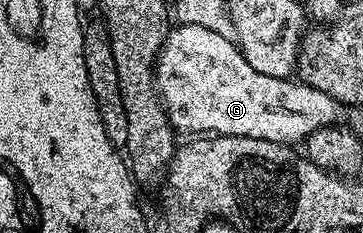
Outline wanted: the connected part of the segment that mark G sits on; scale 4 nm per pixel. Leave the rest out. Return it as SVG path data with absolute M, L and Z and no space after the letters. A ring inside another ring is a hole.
M178 23L170 31L165 45L157 54L155 79L161 105L165 107L165 113L178 133L239 135L291 146L308 139L310 134L319 132L323 127L334 125L341 111L339 103L322 91L289 78L272 78L271 75L251 70L251 62L243 58L240 48L232 39L203 26Z

